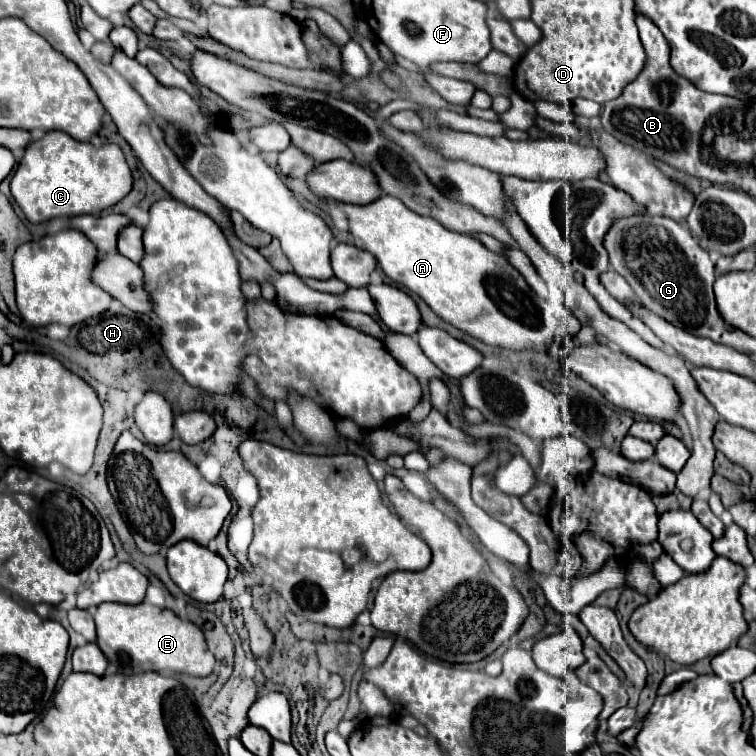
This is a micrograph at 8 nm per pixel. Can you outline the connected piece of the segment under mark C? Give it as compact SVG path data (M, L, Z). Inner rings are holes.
M50 131L26 147L24 159L10 181L10 189L28 221L42 223L52 217L100 213L116 205L130 193L132 175L118 145L94 147L88 141L68 137L64 131Z

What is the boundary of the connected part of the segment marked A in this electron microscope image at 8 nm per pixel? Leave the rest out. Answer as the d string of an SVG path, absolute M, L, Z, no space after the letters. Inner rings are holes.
M382 195L380 199L368 205L350 205L350 203L336 203L336 205L348 217L350 233L358 249L372 253L378 259L382 271L392 281L420 295L436 315L440 315L444 321L452 323L454 327L470 333L472 337L504 349L540 351L540 349L550 349L558 337L566 337L566 333L580 331L580 321L566 307L552 305L546 299L538 297L528 287L520 271L512 267L504 255L492 253L478 239L470 235L462 235L458 231L450 231L436 219L422 217L410 211L408 207L404 207L404 203L400 203L400 199L392 195Z

